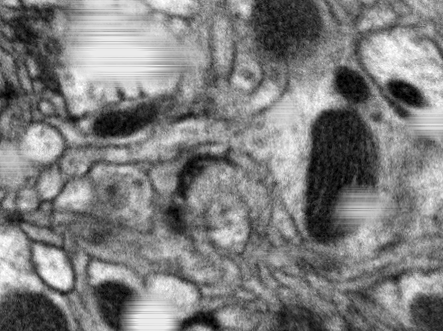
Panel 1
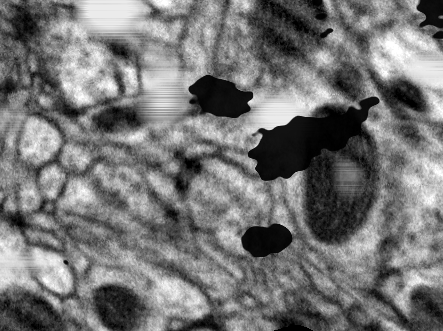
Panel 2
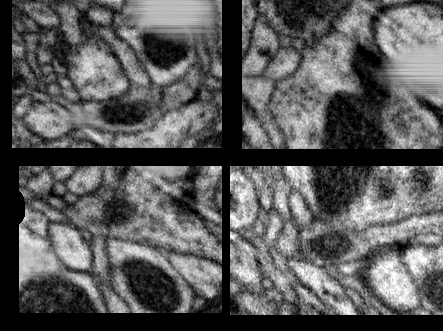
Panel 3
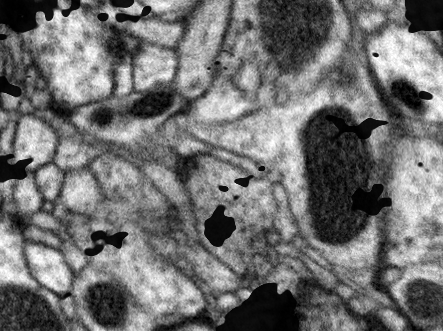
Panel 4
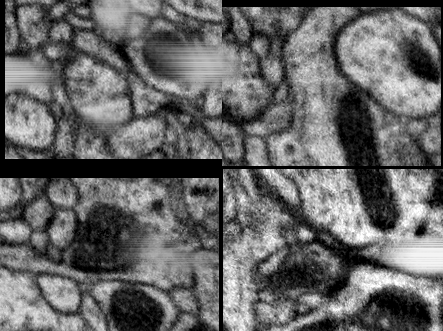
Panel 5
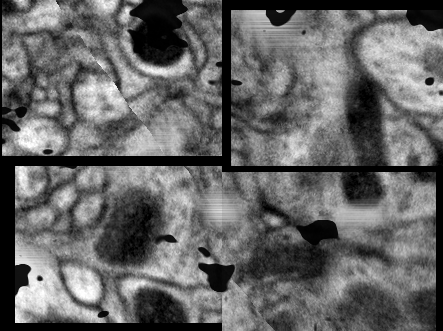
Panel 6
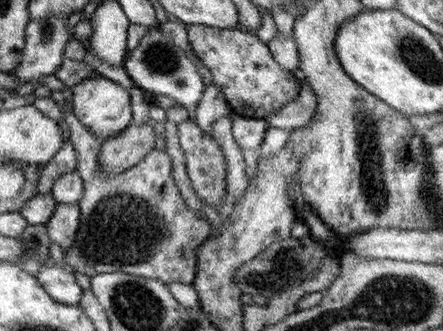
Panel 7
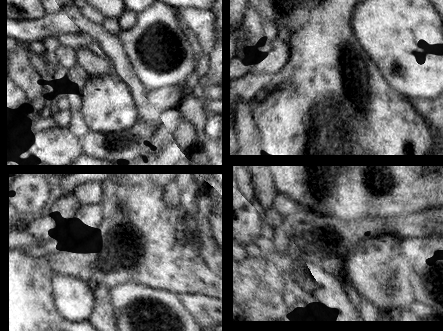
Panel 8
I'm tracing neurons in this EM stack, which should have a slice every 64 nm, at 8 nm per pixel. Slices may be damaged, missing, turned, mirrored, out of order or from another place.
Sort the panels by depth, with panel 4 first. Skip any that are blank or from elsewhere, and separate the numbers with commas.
4, 2, 1, 3, 8, 6, 5, 7

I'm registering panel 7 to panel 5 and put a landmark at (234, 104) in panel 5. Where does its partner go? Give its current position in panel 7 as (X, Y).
(243, 94)

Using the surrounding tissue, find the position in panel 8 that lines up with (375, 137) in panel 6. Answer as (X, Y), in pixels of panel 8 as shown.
(370, 119)

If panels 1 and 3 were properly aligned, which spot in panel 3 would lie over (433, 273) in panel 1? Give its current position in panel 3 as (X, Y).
(437, 249)

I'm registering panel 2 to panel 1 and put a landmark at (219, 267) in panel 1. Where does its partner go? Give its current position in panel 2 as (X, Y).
(224, 271)

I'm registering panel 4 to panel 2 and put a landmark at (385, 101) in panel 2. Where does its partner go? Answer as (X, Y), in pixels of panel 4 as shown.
(381, 99)

